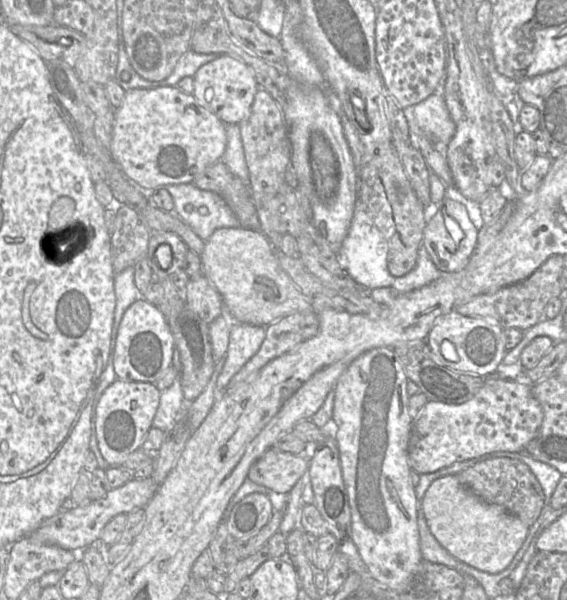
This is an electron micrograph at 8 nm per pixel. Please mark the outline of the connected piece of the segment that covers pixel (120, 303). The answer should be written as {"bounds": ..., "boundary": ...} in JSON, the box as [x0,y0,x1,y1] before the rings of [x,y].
{"bounds":[111,267,142,344],"boundary":[[[128,267],[120,273],[115,274],[114,291],[116,296],[116,306],[111,333],[111,344],[115,344],[116,342],[119,325],[125,311],[139,297],[142,297],[134,282],[133,267]]]}

